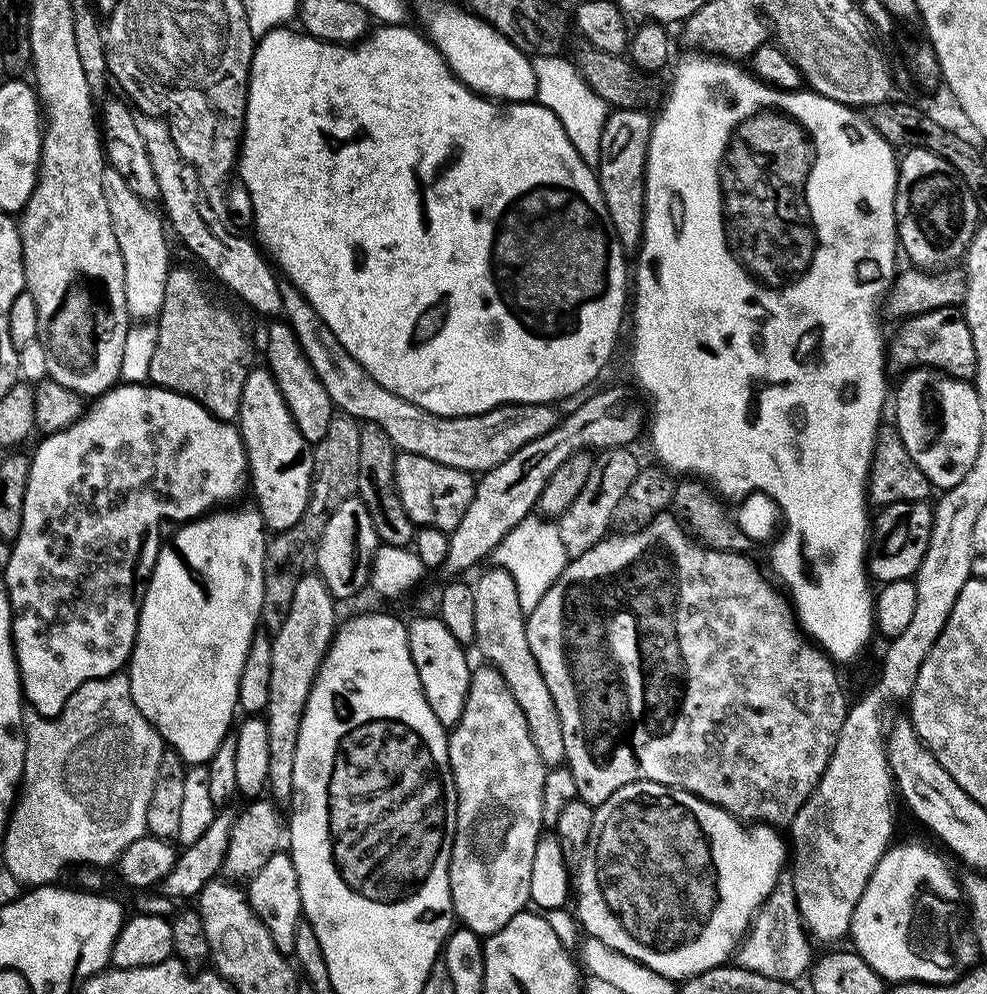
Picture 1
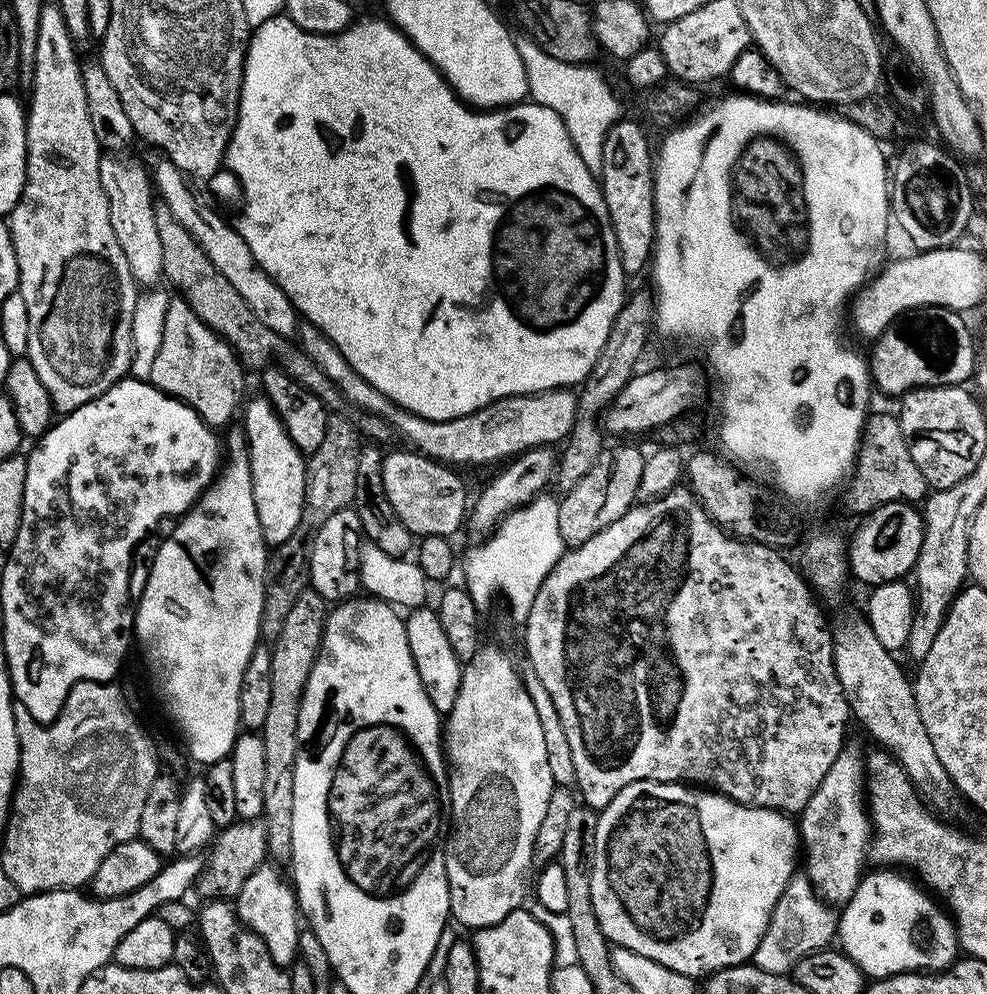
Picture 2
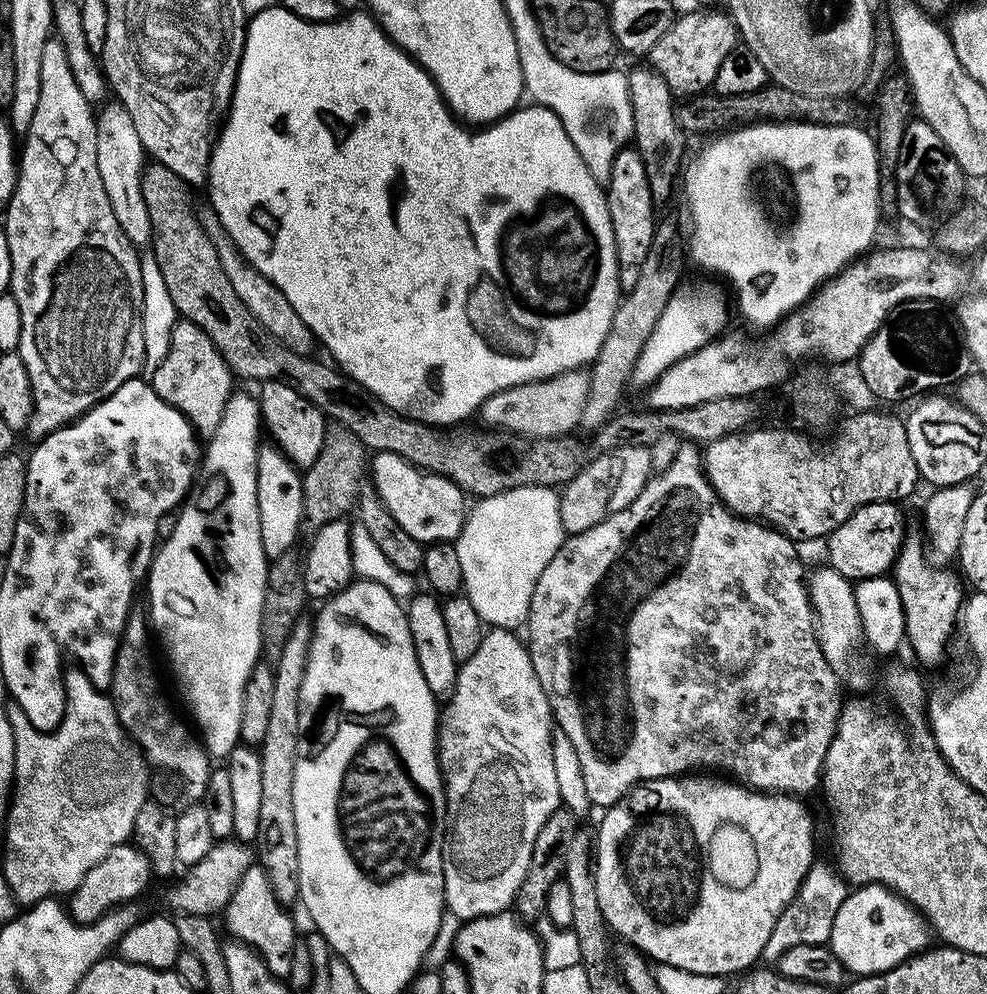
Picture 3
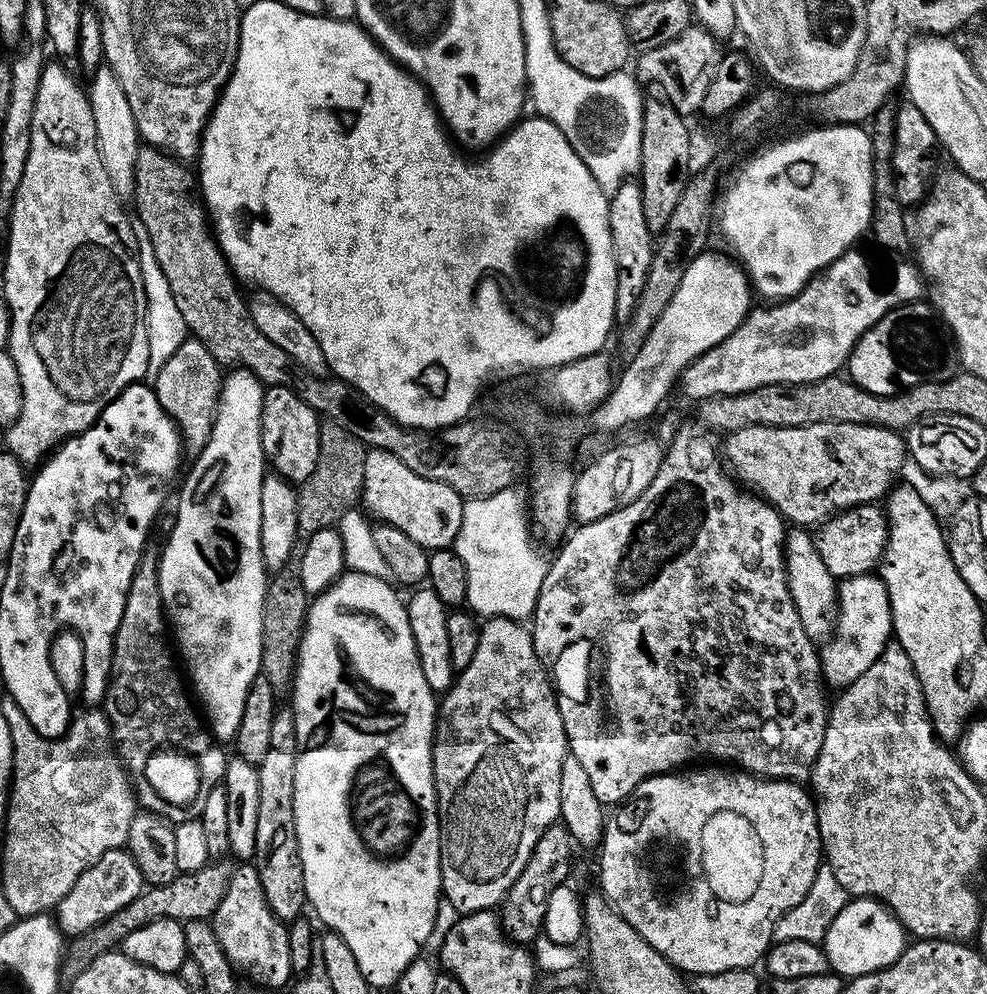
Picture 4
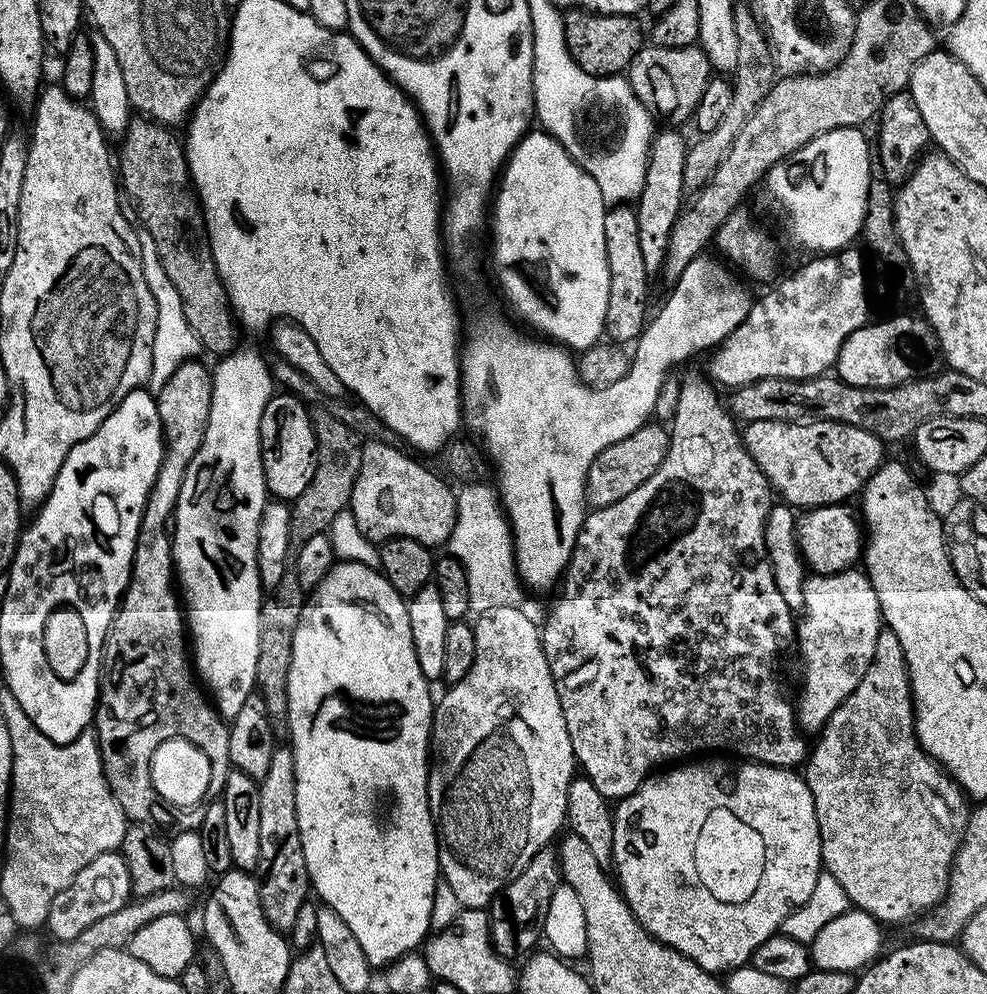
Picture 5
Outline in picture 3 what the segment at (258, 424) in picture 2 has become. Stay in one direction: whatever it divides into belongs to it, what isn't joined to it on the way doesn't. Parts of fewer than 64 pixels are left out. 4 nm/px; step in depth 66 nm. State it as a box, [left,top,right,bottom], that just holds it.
[258,442,304,561]

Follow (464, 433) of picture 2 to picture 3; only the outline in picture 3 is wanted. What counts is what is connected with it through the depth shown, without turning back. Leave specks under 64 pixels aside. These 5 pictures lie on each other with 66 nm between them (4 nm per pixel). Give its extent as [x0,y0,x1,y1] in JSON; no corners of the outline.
[478,371,590,440]

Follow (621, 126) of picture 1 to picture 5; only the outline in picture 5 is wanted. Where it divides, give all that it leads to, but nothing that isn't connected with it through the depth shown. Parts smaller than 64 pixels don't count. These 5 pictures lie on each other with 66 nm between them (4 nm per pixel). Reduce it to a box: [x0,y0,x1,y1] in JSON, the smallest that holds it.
[604,206,650,346]

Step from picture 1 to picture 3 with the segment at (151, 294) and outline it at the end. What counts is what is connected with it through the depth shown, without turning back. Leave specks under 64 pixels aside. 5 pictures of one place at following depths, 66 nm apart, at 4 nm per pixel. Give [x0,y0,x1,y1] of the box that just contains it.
[96,102,152,245]

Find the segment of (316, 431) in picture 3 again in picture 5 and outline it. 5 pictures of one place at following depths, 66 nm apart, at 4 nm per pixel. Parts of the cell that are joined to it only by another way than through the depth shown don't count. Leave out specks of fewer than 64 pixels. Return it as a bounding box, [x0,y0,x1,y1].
[260,390,316,502]

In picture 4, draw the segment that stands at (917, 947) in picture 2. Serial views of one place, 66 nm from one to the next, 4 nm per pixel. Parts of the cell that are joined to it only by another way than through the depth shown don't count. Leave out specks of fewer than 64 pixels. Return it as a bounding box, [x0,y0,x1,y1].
[822,898,906,978]

